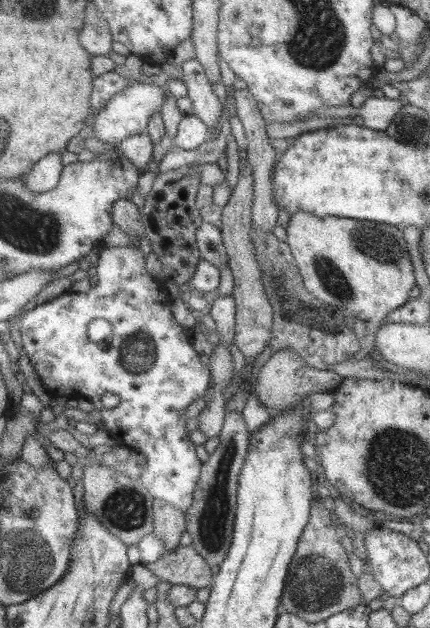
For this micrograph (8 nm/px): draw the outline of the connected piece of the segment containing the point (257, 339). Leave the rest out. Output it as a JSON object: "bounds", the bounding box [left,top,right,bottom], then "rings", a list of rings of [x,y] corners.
{"bounds":[220,162,272,368],"rings":[[[248,162],[245,166],[239,166],[239,177],[235,188],[231,191],[229,201],[221,209],[220,222],[221,222],[221,237],[227,254],[227,264],[233,275],[234,287],[233,287],[233,300],[235,300],[235,317],[234,317],[234,345],[242,353],[242,356],[247,362],[251,364],[253,368],[253,363],[257,355],[265,349],[268,345],[269,337],[271,337],[270,329],[272,327],[271,321],[271,308],[269,307],[269,302],[267,302],[268,297],[264,295],[263,287],[261,286],[261,268],[257,266],[257,260],[255,260],[255,248],[253,243],[251,243],[251,205],[253,199],[252,193],[252,180],[250,175],[250,168],[248,167]]]}

